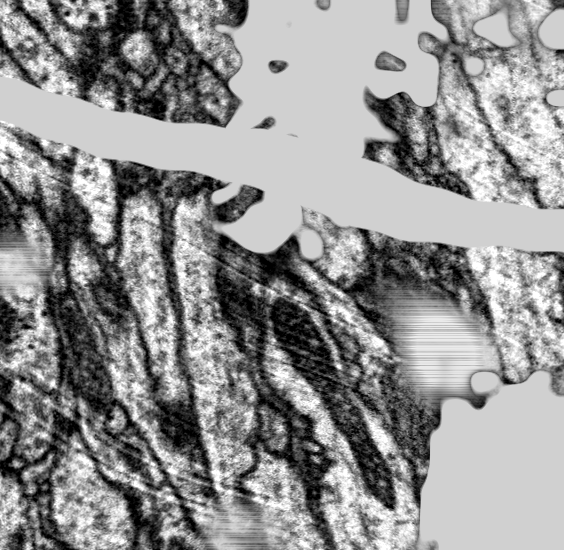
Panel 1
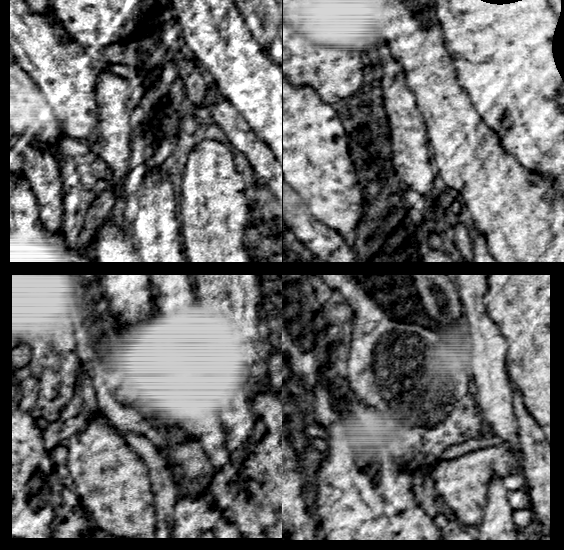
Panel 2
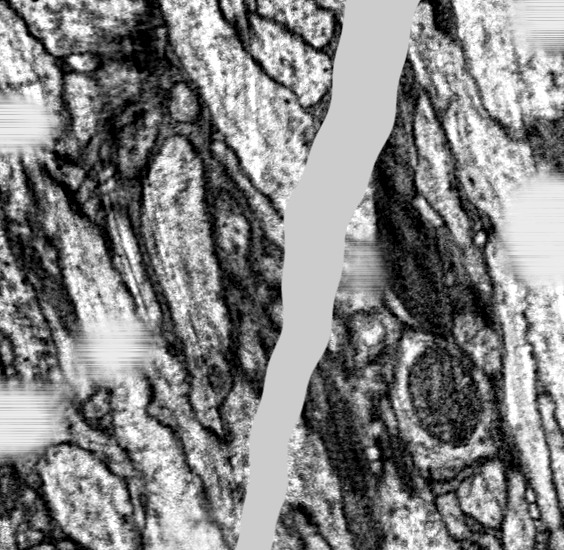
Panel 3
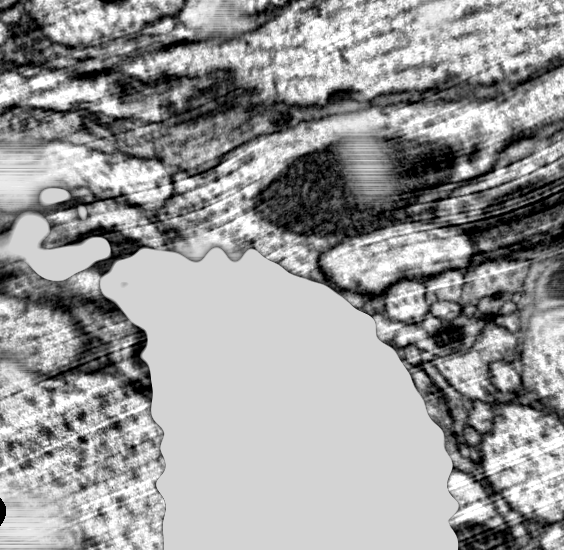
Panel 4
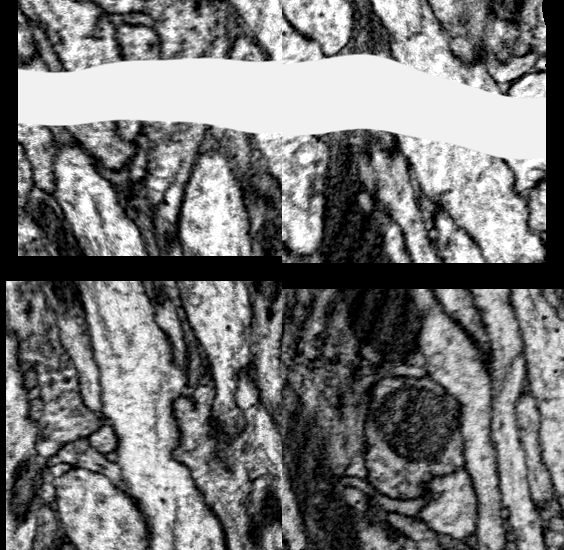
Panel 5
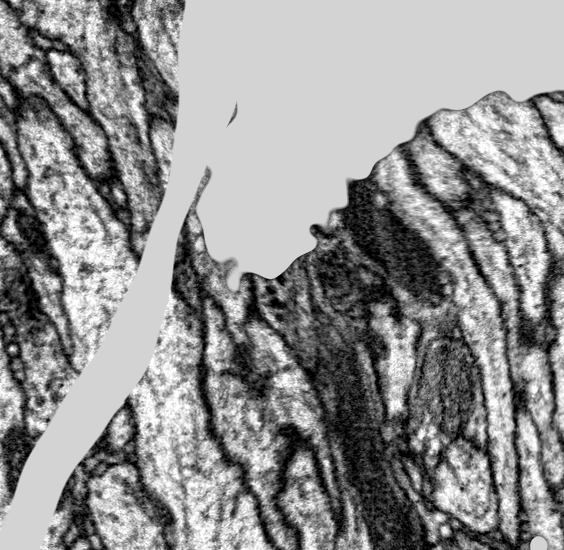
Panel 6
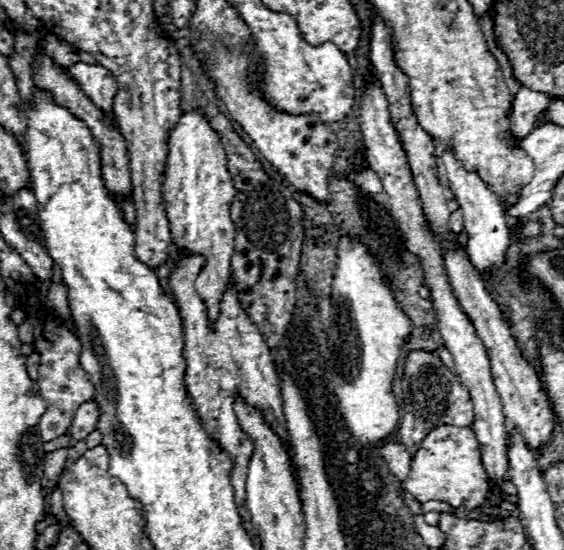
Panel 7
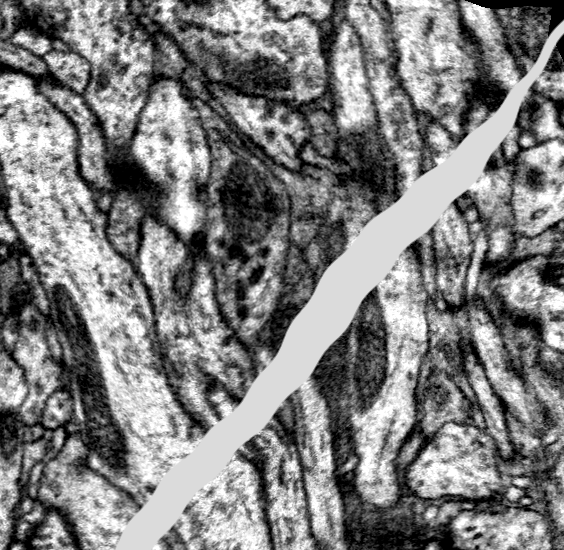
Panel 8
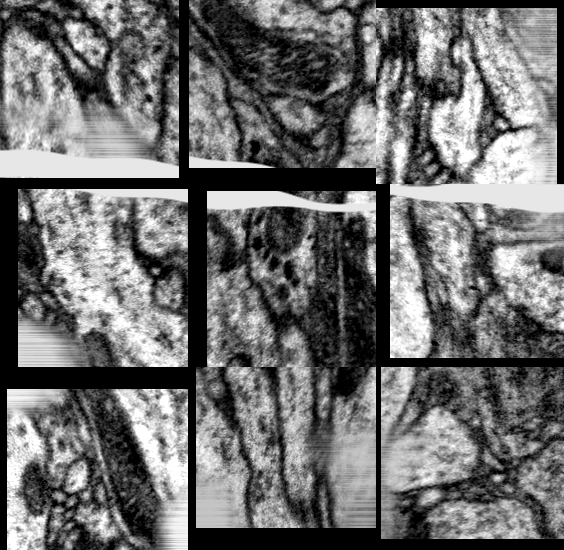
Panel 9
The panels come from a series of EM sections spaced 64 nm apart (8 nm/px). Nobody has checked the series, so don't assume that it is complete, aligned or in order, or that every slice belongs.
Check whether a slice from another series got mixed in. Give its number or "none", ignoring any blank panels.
4

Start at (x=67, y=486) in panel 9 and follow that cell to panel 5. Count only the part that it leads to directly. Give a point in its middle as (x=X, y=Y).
(x=104, y=441)

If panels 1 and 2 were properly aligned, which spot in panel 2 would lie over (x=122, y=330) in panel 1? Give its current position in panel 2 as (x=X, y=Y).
(x=136, y=305)

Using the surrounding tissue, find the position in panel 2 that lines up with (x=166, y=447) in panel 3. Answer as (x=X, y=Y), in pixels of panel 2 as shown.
(x=190, y=439)

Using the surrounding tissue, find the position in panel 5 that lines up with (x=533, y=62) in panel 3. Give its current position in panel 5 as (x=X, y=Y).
(x=490, y=18)

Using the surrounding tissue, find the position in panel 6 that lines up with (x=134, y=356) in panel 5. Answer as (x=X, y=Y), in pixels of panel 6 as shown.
(x=106, y=307)

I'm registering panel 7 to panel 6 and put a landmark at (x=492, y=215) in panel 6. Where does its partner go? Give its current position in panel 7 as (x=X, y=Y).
(x=450, y=199)

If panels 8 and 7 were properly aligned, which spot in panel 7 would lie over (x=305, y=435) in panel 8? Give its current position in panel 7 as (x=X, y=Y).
(x=291, y=426)

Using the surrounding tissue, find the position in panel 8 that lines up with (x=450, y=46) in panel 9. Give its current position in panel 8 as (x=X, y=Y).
(x=446, y=48)

